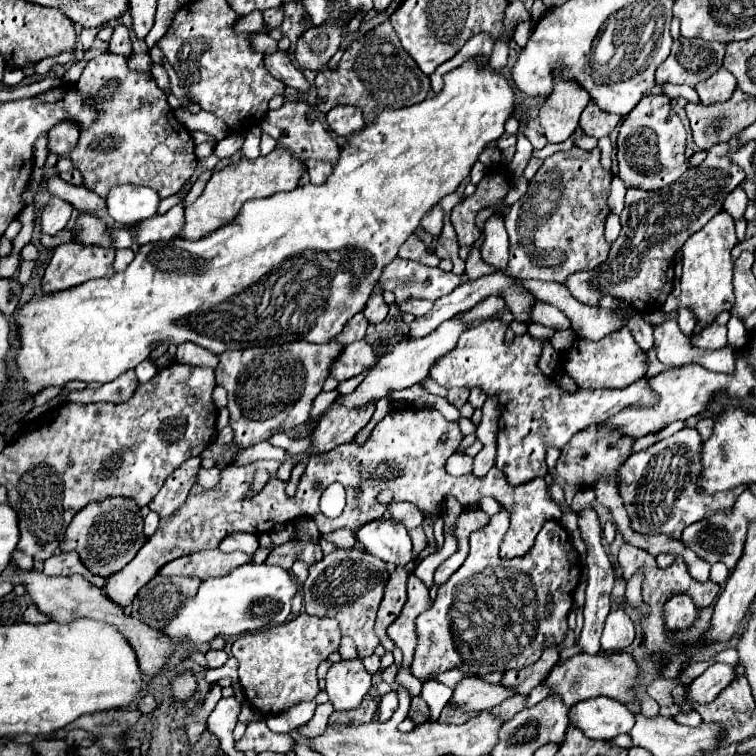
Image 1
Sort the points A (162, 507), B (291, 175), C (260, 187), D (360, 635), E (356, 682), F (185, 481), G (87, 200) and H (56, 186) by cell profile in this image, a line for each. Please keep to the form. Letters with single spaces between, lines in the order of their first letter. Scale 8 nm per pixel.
A F
B C
D
E
G H

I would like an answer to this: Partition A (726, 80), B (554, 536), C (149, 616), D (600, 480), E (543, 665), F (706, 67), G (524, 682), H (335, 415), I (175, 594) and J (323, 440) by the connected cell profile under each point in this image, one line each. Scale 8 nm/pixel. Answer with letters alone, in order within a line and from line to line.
A
B
C I
D
E G
F
H J

